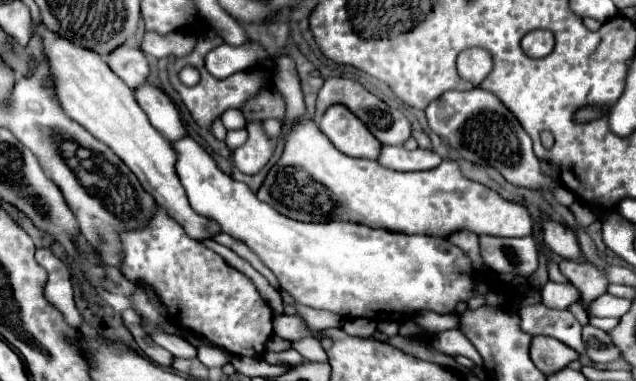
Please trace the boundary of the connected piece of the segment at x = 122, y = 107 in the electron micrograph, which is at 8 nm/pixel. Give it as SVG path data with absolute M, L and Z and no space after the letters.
M44 26L34 28L34 32L38 32L44 40L50 74L54 76L54 86L64 112L72 120L82 124L92 136L110 146L136 174L142 188L150 196L154 196L158 206L166 208L168 214L184 226L190 238L194 240L214 238L220 232L218 224L192 210L184 186L176 174L176 152L172 144L150 124L148 116L142 112L140 104L136 102L134 92L126 88L126 84L122 84L122 80L118 80L114 72L110 72L110 66L96 52L86 52L84 48L78 48L76 44L70 44L68 40L54 36L54 32L50 32Z

